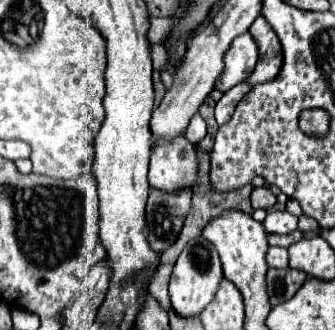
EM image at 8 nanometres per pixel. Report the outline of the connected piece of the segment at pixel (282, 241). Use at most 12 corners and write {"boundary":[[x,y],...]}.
{"boundary":[[301,231],[289,235],[267,235],[269,245],[289,247],[303,239]]}

